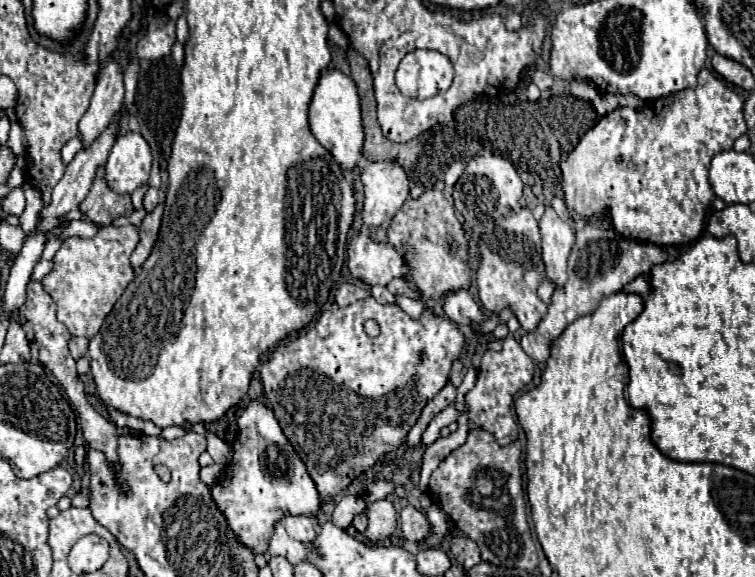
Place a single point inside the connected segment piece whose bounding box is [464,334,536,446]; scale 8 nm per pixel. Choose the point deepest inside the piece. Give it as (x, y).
(502, 374)

